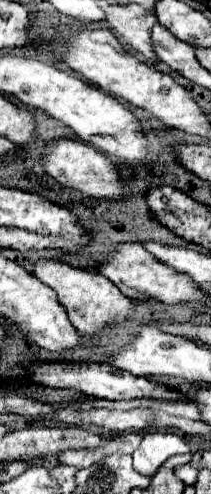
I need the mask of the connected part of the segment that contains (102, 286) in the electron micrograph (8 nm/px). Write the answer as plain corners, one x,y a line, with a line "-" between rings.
39,259
33,265
31,273
41,283
49,285
57,293
57,301
65,307
69,321
75,325
75,329
81,335
91,337
103,325
113,323
117,319
125,319
133,311
133,301
129,297
121,295
121,291
107,277
97,275
97,273
89,273
87,269
77,269
77,267
71,267
67,263
55,261
55,259

